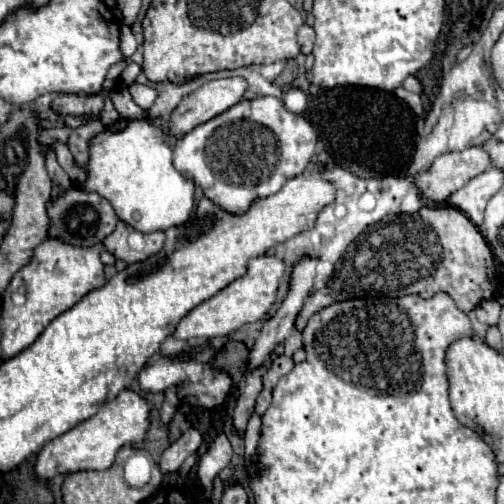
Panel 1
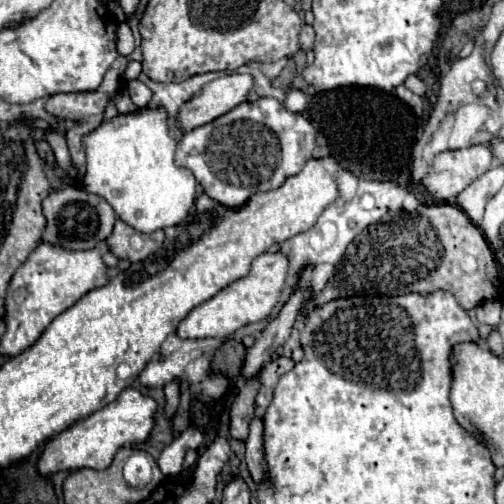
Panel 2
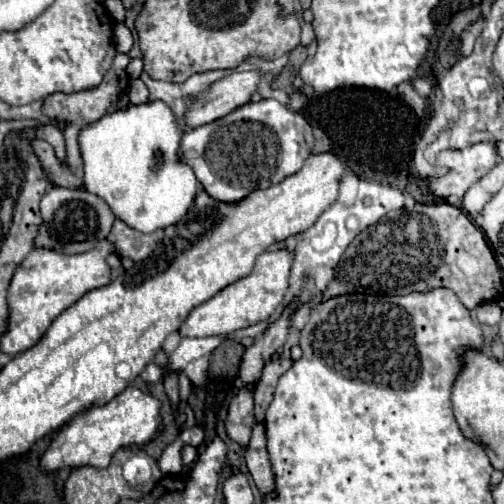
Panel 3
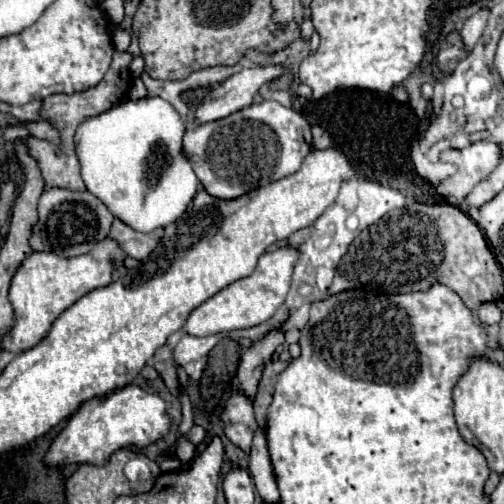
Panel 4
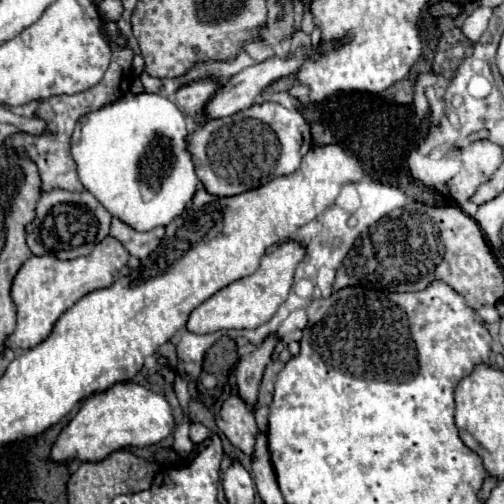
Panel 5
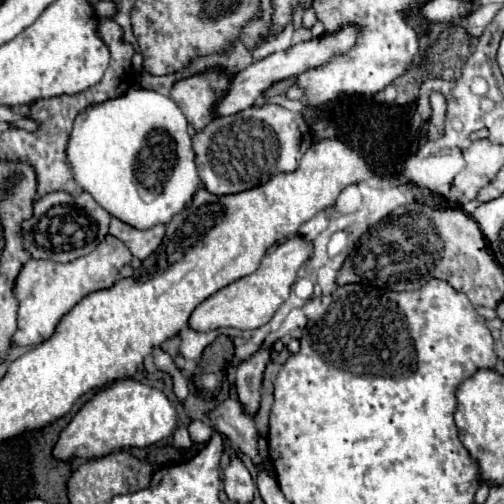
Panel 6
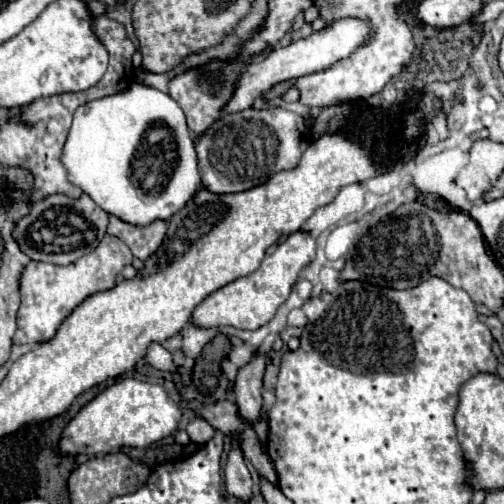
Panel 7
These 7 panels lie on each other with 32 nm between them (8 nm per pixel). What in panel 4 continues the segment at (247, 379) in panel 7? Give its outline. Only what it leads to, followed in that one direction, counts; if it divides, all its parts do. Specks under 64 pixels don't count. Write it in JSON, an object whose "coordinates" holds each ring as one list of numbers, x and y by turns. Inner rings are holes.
{"coordinates":[[282,324,278,328,272,328,268,332,268,336,264,336,262,340,254,342,240,358,238,364,238,380,242,384,242,392,250,398,256,396,256,386,262,378,262,370,264,364,272,358,272,354,276,352,278,346,284,344,284,328]]}

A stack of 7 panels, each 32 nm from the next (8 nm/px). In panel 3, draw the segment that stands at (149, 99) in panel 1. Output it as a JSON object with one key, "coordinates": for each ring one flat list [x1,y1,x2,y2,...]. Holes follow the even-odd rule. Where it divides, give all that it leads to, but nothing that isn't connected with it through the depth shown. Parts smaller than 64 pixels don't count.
{"coordinates":[[130,80,128,96,132,104,146,104,148,102,148,88,142,80]]}

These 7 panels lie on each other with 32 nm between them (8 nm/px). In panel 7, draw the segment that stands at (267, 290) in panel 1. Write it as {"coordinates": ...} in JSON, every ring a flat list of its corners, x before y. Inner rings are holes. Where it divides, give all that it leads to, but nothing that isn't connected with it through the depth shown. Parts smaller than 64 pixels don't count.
{"coordinates":[[294,232,288,236,282,244,276,246,276,250,268,256,264,256,260,268,244,278,238,278,224,288,212,292,206,300,202,300,194,314,192,320,196,320,196,328,218,328,218,326,234,326,242,330,258,330,266,322,272,320,276,314,278,306,288,298,298,272,312,262,316,254,316,242,310,234,304,232]]}

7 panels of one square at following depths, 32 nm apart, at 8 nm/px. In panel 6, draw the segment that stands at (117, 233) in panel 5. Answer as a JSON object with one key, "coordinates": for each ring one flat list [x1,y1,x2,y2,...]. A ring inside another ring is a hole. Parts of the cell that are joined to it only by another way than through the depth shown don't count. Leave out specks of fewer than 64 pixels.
{"coordinates":[[112,218,112,222,110,222,110,234,116,236,118,240,122,240,126,244,126,248,132,252,132,256,136,256,140,260,148,258,158,248,158,244,164,238,164,232,166,232,166,228,162,224,154,226,150,230,136,230,118,218]]}

